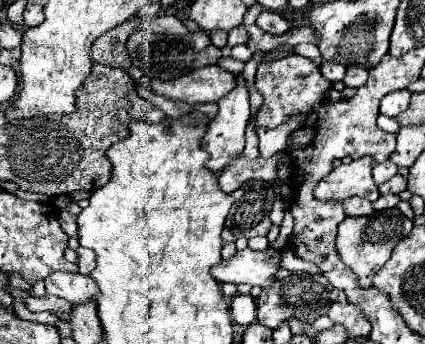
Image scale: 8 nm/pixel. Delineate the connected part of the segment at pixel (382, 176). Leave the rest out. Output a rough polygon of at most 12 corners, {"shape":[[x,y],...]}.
{"shape":[[388,159],[372,170],[378,185],[396,174],[407,178],[409,169],[399,168]]}

